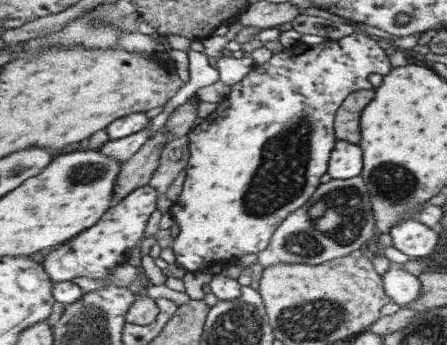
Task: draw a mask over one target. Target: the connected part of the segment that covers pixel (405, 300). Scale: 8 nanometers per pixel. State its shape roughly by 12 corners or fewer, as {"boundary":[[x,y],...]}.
{"boundary":[[391,264],[382,277],[387,295],[409,309],[421,299],[423,282]]}

